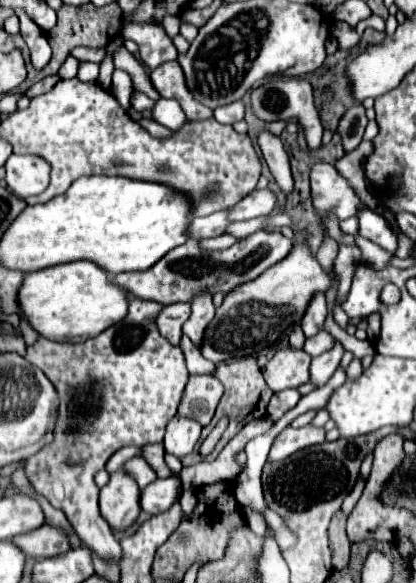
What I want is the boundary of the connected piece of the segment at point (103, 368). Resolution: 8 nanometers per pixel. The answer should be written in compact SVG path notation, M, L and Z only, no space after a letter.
M130 299L125 320L119 326L111 326L95 338L85 340L83 344L57 344L49 346L47 340L39 338L33 348L27 348L25 358L41 368L45 376L55 384L59 392L59 416L55 424L55 440L41 448L35 456L31 456L25 464L25 476L35 486L39 494L43 494L51 506L65 512L69 522L73 524L81 542L91 546L103 560L121 558L121 546L115 540L109 524L103 520L99 512L99 488L95 484L95 474L105 466L105 462L123 446L145 446L163 442L167 422L177 414L177 406L181 402L189 372L185 368L185 358L179 346L169 344L157 332L157 316L163 304L153 304L147 300Z

